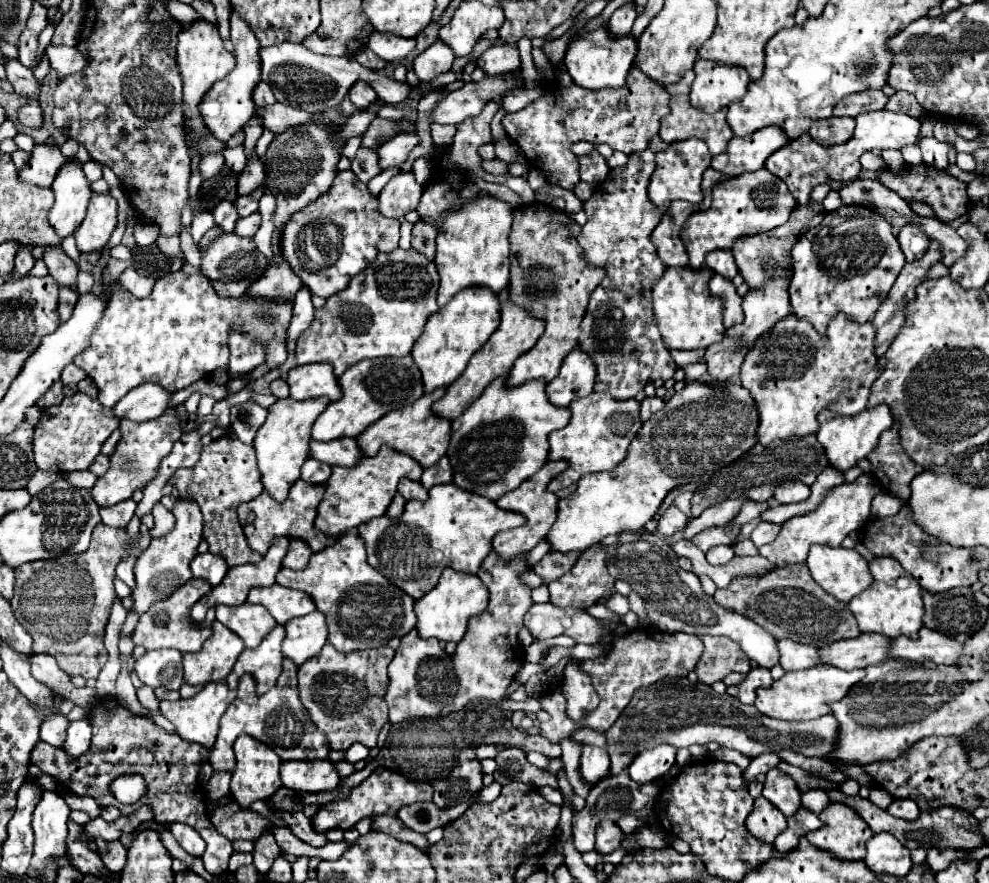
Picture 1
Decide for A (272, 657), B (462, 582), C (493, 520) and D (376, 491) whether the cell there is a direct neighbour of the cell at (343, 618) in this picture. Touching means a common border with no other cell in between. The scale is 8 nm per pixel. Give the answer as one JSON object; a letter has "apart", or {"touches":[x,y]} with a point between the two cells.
{"A":"apart","B":{"touches":[415,614]},"C":{"touches":[379,570]},"D":{"touches":[343,532]}}

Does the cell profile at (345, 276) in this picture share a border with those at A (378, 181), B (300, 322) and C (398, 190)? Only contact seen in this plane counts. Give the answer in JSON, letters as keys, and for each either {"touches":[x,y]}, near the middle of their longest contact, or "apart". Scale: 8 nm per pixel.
{"A":{"touches":[370,191]},"B":{"touches":[307,288]},"C":{"touches":[382,213]}}

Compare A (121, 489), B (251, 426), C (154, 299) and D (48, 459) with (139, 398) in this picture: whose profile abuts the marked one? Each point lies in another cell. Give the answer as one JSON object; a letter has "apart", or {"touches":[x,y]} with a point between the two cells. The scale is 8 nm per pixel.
{"A":{"touches":[143,420]},"B":"apart","C":{"touches":[141,384]},"D":{"touches":[115,414]}}

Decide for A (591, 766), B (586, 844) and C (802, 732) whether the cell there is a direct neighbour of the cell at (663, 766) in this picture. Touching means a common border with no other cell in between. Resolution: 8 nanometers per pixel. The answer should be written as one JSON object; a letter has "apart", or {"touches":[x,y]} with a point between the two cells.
{"A":"apart","B":{"touches":[637,782]},"C":{"touches":[651,748]}}

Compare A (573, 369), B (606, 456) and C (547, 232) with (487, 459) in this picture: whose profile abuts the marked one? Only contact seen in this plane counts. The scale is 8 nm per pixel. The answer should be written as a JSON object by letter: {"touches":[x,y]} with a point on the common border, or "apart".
{"A":{"touches":[550,401]},"B":{"touches":[558,429]},"C":{"touches":[523,382]}}

